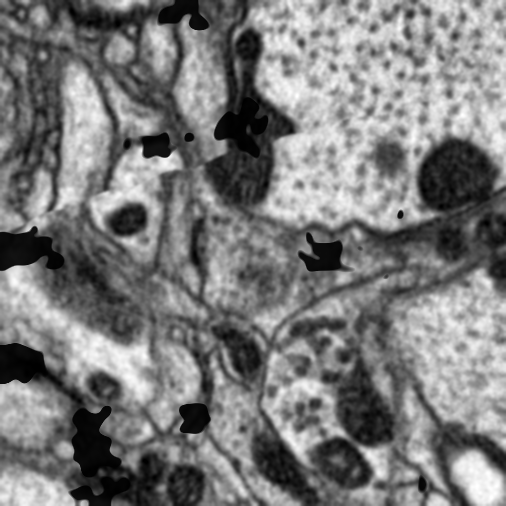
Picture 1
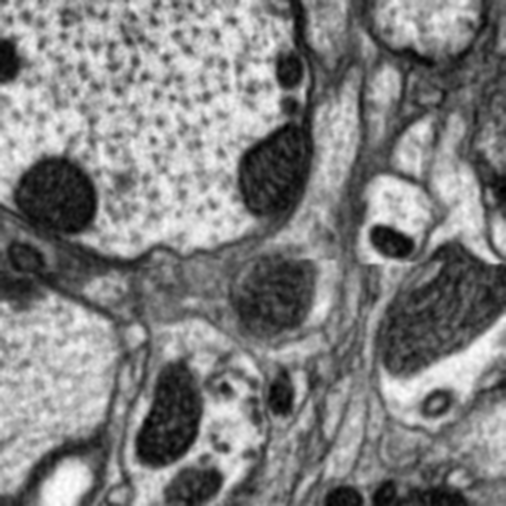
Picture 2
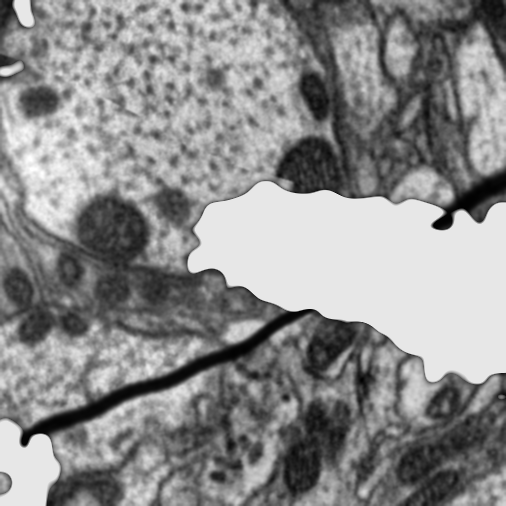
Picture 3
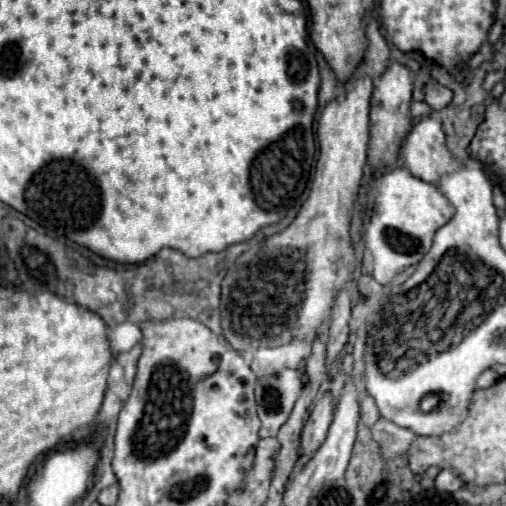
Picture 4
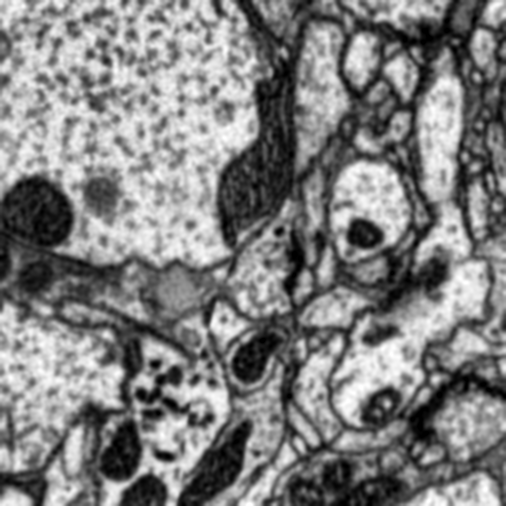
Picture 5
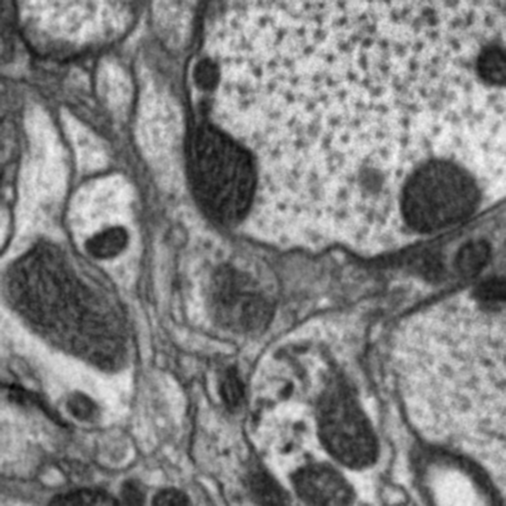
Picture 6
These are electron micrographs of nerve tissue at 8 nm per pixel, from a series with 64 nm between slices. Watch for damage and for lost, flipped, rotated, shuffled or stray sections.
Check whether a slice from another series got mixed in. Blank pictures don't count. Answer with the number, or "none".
none

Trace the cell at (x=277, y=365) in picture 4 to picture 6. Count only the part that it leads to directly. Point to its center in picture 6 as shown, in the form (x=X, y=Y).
(x=194, y=342)

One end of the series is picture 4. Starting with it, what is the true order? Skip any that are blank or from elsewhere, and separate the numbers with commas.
4, 2, 6, 1, 5, 3

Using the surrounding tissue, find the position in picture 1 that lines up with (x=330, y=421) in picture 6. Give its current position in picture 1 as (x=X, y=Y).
(x=347, y=398)

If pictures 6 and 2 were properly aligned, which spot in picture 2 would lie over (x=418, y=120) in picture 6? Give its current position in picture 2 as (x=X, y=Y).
(x=78, y=120)

